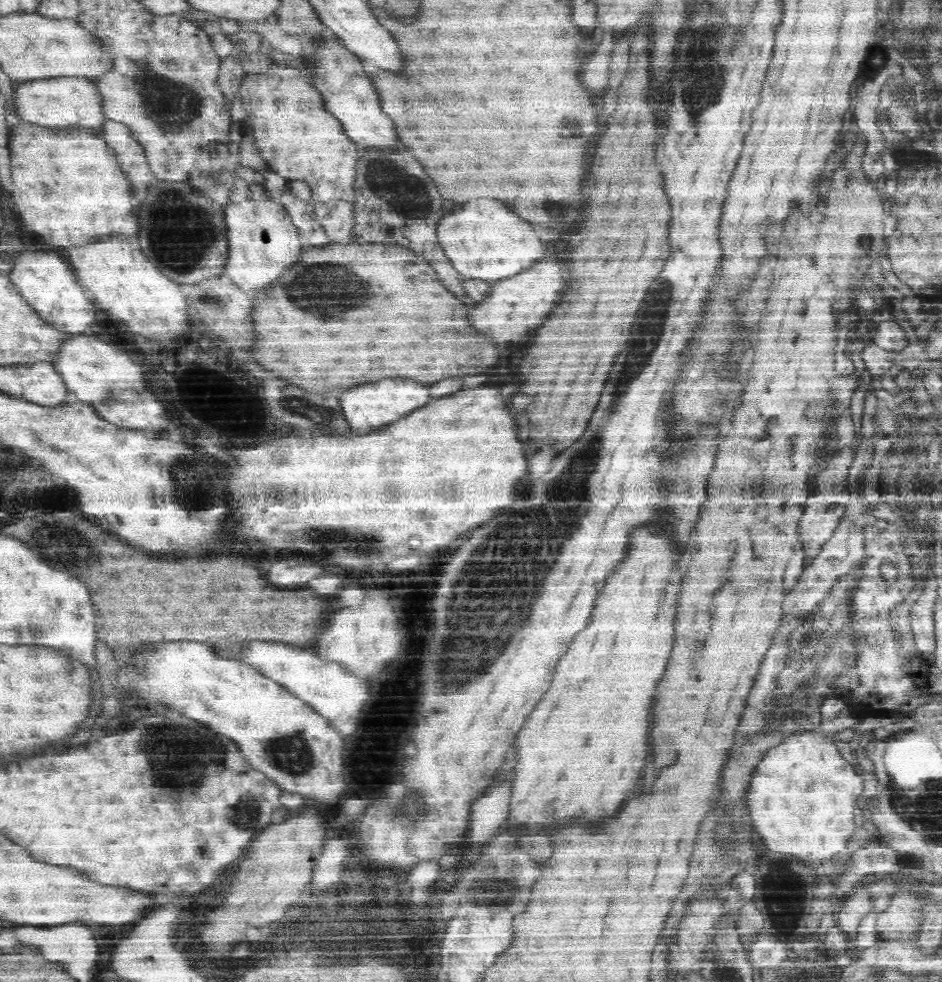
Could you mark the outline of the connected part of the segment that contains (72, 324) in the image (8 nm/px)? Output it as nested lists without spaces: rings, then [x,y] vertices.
[[[46,252],[46,254],[22,254],[14,262],[14,270],[10,278],[16,282],[24,298],[32,308],[40,312],[40,316],[56,326],[62,326],[60,330],[68,332],[82,332],[96,320],[96,306],[90,304],[86,290],[78,282],[78,272],[72,270],[64,256],[58,252]]]

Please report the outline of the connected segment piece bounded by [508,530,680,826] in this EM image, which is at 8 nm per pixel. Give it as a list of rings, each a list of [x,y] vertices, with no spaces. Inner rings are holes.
[[[638,530],[632,538],[630,556],[620,566],[620,572],[614,574],[614,578],[608,578],[608,586],[602,590],[600,598],[596,600],[596,610],[594,610],[592,622],[588,624],[586,630],[576,634],[570,650],[558,662],[558,670],[554,674],[554,682],[552,682],[548,694],[544,694],[544,698],[538,702],[534,712],[528,716],[524,728],[516,736],[516,766],[514,766],[516,770],[514,770],[514,780],[512,780],[512,800],[510,800],[510,818],[508,818],[508,822],[512,826],[532,826],[532,824],[556,826],[562,822],[584,822],[584,820],[602,820],[602,818],[610,820],[620,812],[624,800],[634,796],[632,788],[636,788],[638,778],[640,778],[638,772],[642,772],[644,762],[646,762],[646,736],[648,736],[646,724],[648,724],[648,716],[650,716],[652,696],[654,696],[656,684],[660,680],[660,674],[664,674],[664,662],[668,662],[668,650],[672,644],[672,636],[670,636],[670,632],[672,632],[672,594],[676,594],[676,586],[680,586],[680,574],[676,570],[668,542],[650,530]]]

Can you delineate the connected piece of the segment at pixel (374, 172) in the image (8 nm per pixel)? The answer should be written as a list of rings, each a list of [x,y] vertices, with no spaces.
[[[370,150],[368,154],[358,157],[357,167],[355,189],[359,196],[353,203],[358,215],[353,239],[365,243],[400,245],[413,250],[426,257],[436,268],[450,292],[454,292],[458,298],[468,298],[464,288],[466,278],[446,258],[437,234],[444,198],[420,160],[408,154]]]

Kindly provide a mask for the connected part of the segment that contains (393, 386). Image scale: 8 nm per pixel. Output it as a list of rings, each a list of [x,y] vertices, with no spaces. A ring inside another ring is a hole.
[[[388,378],[388,380],[374,382],[374,384],[356,386],[356,388],[348,390],[348,392],[344,392],[340,402],[342,402],[344,414],[346,414],[352,430],[356,430],[360,436],[364,436],[364,434],[376,432],[382,426],[392,424],[392,422],[408,416],[416,408],[426,406],[432,399],[430,392],[428,392],[428,386],[424,386],[420,382],[402,380],[402,378]]]

